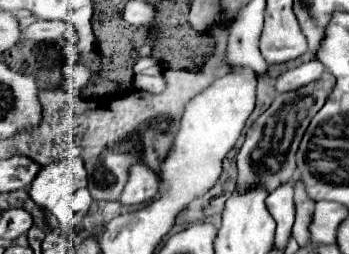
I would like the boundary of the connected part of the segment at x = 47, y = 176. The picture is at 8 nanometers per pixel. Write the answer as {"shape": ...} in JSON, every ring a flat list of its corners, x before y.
{"shape":[[68,157,42,167,28,187,28,193,36,205,48,209,60,201,70,201,86,183,88,171,84,169,84,161,80,161,80,157]]}

